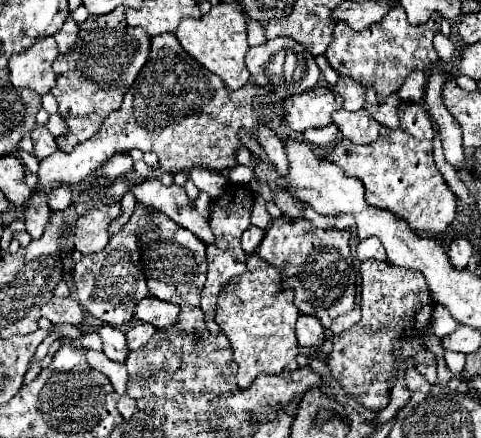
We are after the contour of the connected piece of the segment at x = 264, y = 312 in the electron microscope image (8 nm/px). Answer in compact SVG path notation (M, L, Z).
M257 253L247 259L247 271L233 279L229 287L219 295L217 305L217 325L227 335L233 361L237 363L237 385L247 389L257 375L277 375L285 367L297 369L297 307L293 305L293 291L283 291L279 281L279 271L267 265Z

